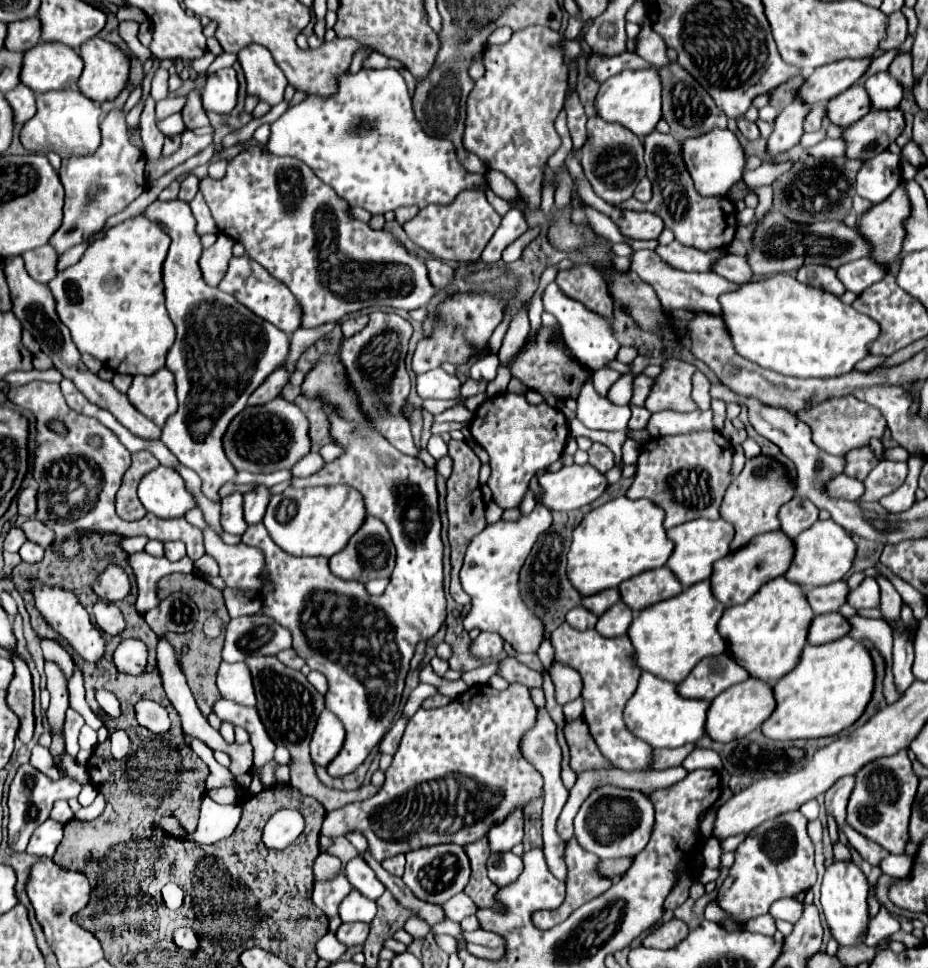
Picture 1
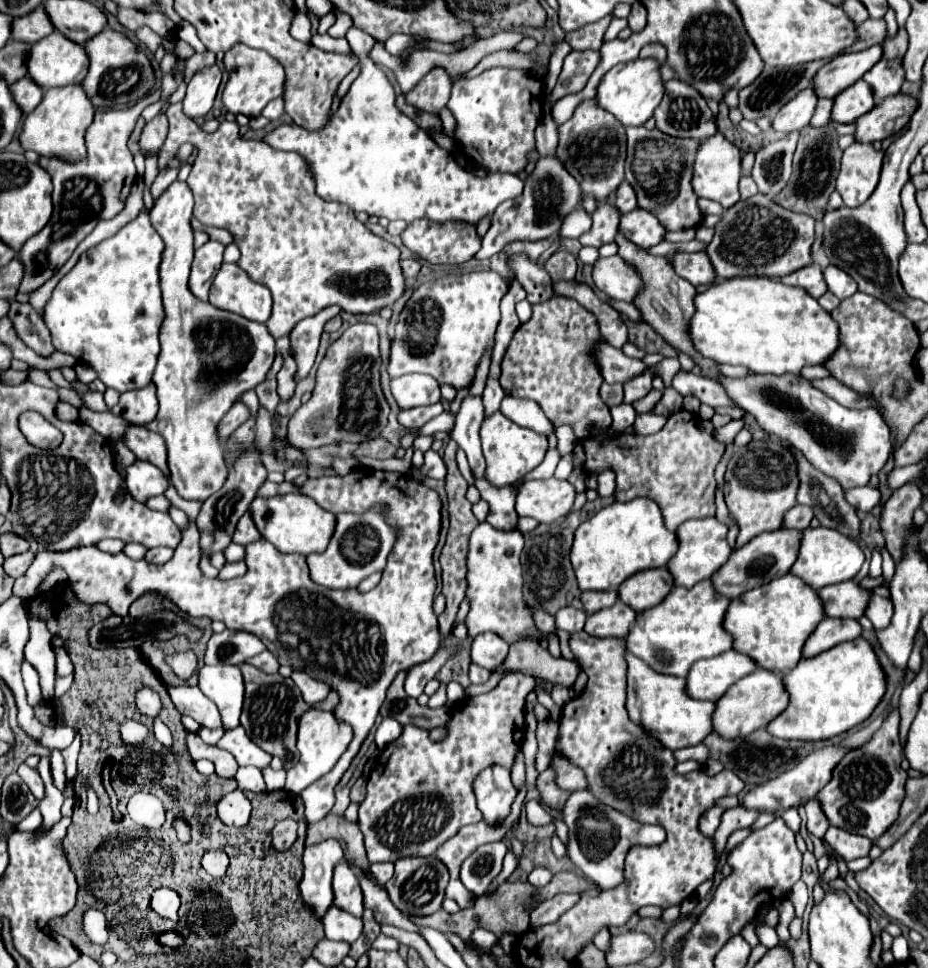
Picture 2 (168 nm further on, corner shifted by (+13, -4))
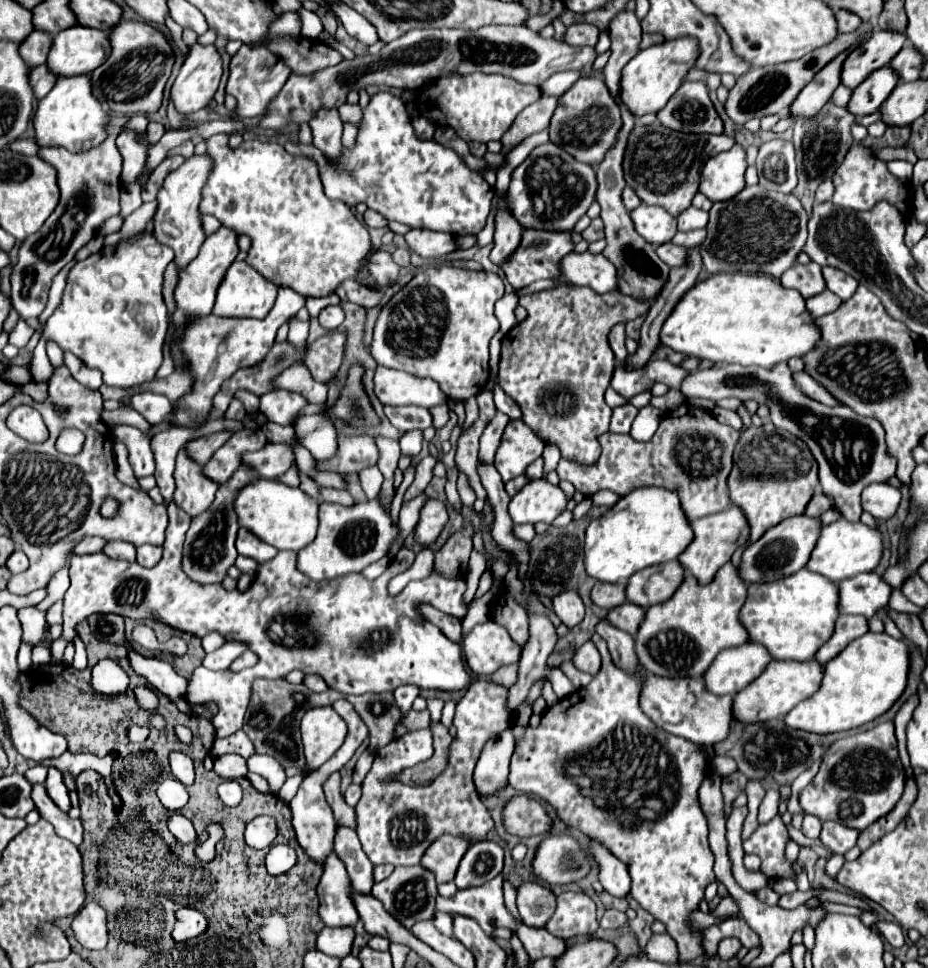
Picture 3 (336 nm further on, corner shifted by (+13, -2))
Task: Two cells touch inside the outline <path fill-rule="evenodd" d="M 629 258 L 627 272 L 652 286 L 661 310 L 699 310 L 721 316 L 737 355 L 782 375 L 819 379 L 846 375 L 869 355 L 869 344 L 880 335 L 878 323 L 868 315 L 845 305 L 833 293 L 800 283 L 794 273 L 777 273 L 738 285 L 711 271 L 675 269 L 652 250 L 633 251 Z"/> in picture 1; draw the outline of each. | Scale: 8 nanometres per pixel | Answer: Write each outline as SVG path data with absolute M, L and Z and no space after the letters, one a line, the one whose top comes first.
M637 250L633 251L630 258L630 266L627 272L636 274L639 282L648 283L652 286L660 301L660 308L664 312L670 309L699 310L712 313L712 315L721 316L721 305L719 298L724 293L734 291L738 284L728 282L717 273L708 272L686 272L681 269L671 267L669 263L663 261L655 251Z
M777 273L772 276L767 276L763 278L755 278L750 280L748 283L743 283L735 288L734 291L729 291L728 293L722 294L719 298L721 305L721 319L725 325L725 331L729 334L733 343L733 350L736 350L737 355L741 355L744 359L752 361L752 363L757 363L765 369L771 369L771 371L776 371L782 375L792 376L796 378L831 378L839 377L840 375L846 375L852 370L855 370L855 365L863 360L869 355L868 346L873 343L873 340L877 339L880 335L880 327L878 323L873 319L870 319L868 315L864 315L856 311L851 305L845 305L840 301L837 295L824 291L824 289L819 289L816 287L811 287L811 285L806 285L805 283L800 283L794 273Z

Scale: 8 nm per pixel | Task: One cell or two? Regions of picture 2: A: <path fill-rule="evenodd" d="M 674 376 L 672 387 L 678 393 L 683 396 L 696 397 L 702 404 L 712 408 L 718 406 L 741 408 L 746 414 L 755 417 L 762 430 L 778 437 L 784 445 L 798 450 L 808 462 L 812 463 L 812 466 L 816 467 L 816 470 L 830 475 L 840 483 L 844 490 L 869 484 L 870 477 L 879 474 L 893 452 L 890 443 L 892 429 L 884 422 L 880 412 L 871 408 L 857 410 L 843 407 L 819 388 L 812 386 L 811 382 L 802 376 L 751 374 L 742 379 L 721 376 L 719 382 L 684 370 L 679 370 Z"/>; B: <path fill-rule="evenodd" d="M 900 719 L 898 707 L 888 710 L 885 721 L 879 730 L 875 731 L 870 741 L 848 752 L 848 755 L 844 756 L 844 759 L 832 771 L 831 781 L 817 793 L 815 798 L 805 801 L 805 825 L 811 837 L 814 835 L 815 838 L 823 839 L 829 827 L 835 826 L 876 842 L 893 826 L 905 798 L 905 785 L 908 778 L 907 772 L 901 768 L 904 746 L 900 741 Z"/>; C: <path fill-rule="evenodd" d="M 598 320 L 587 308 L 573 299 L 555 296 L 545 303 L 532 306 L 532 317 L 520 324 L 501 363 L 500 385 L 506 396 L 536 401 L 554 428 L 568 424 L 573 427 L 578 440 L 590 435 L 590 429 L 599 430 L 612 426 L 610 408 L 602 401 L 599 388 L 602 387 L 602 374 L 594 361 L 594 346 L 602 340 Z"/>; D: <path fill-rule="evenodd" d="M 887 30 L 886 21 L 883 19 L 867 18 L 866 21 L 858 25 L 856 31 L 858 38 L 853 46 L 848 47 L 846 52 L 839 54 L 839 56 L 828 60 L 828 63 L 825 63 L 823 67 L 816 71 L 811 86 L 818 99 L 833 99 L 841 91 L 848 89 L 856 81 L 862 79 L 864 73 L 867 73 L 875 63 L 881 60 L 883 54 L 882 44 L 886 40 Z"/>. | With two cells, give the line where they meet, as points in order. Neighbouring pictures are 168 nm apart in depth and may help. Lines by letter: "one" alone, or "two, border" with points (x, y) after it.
A: two, border (719, 381), (726, 394), (738, 406)
B: two, border (813, 798), (819, 801), (819, 806), (830, 825)
C: one
D: two, border (881, 45), (875, 44), (862, 50), (846, 52)

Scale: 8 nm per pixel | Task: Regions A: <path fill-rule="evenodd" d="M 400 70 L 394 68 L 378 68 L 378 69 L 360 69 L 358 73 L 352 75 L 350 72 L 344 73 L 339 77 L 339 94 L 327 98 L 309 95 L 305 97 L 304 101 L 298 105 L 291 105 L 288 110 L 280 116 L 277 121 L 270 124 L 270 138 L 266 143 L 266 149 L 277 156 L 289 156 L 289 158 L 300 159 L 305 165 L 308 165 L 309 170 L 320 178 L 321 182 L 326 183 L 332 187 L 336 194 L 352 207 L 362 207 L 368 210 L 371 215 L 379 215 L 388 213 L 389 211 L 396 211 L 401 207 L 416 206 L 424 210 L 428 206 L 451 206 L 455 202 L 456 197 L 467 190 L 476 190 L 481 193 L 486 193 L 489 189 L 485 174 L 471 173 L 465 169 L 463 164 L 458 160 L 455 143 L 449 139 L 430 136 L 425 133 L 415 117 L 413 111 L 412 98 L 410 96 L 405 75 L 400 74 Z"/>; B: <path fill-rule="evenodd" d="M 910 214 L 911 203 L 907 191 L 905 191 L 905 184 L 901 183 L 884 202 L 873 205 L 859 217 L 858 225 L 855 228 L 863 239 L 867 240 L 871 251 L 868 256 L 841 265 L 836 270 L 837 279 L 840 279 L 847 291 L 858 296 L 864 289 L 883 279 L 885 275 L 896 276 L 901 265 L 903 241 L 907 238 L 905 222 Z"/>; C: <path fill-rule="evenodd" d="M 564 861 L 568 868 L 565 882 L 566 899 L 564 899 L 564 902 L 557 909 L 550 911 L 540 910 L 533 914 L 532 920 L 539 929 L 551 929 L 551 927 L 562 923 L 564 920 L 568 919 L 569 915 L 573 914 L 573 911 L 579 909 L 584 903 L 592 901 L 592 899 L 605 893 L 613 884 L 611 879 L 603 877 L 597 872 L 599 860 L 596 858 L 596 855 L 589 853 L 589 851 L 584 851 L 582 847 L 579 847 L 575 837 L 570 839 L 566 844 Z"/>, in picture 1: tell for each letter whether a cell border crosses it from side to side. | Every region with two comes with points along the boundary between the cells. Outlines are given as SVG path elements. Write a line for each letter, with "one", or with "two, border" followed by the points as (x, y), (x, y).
A: one
B: two, border (866, 256), (877, 262), (886, 274)
C: one

